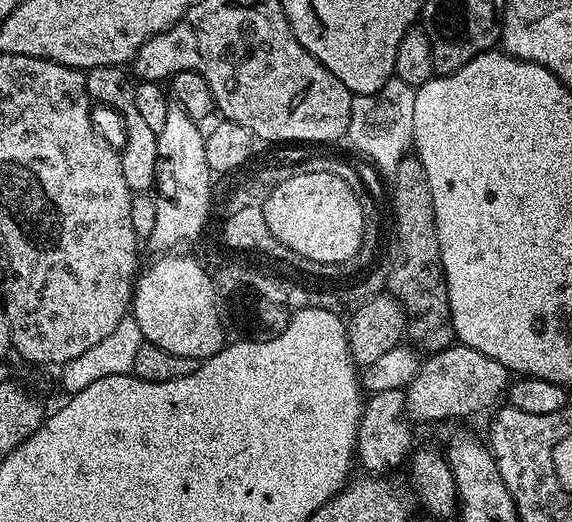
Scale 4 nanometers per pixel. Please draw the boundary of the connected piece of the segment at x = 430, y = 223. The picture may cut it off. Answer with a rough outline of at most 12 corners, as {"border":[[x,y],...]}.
{"border":[[400,161],[406,255],[388,291],[409,342],[430,353],[456,336],[428,173]]}

